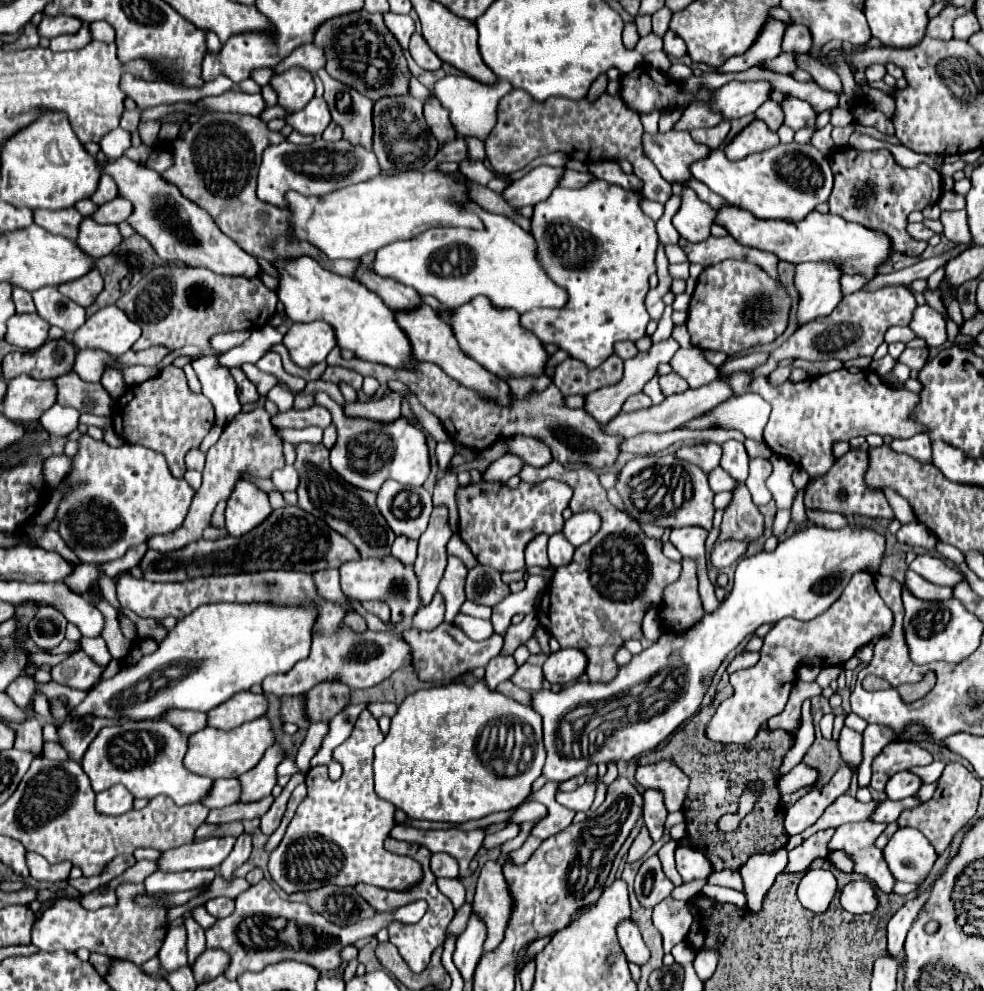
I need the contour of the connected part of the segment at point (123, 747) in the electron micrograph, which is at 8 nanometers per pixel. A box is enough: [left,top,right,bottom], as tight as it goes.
[82,720,214,804]

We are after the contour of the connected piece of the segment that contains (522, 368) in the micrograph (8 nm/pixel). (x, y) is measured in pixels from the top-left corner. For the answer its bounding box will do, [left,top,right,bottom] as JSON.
[450,296,548,376]

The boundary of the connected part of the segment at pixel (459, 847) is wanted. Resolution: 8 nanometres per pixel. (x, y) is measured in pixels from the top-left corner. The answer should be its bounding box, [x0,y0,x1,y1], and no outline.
[390,824,486,878]

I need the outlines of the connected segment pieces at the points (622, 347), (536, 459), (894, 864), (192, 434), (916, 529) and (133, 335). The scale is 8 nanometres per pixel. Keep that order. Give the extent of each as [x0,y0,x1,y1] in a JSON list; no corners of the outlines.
[[616,342,638,360],[508,436,552,468],[884,828,936,882],[112,368,214,478],[896,520,936,550],[72,306,140,356]]

